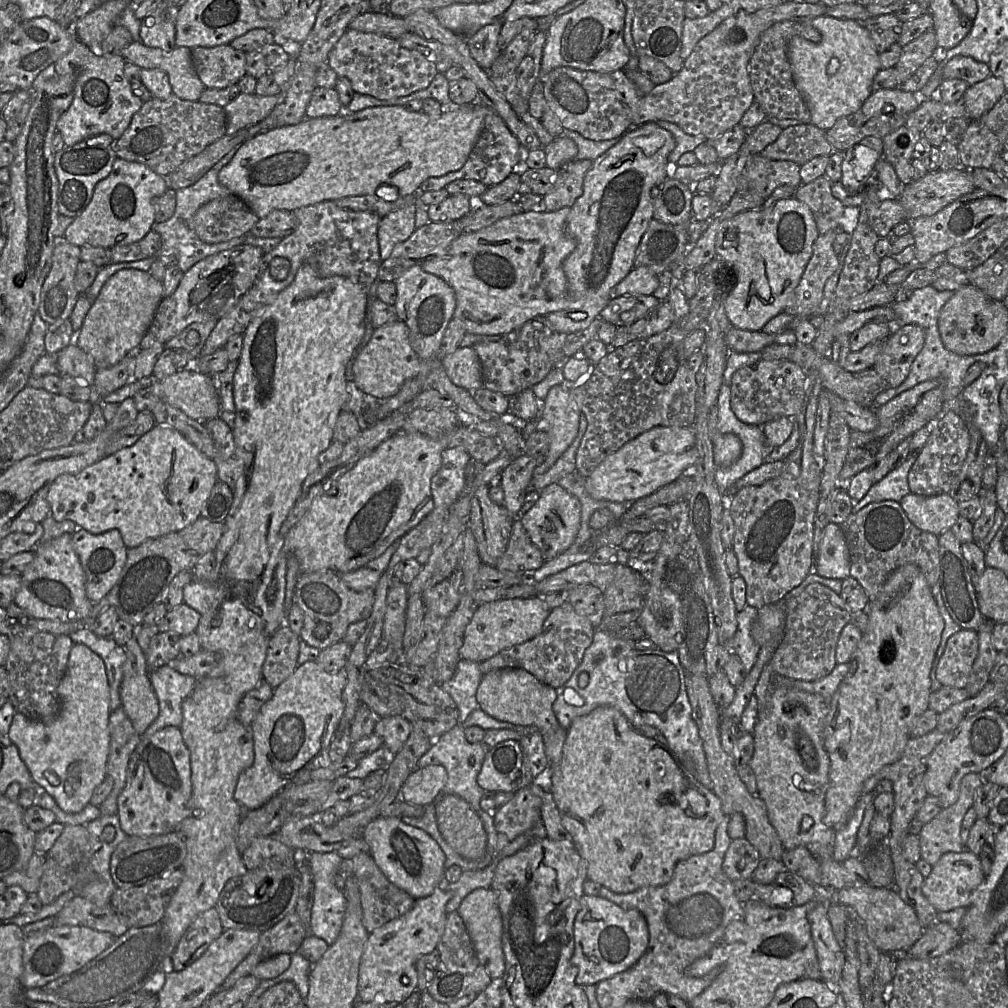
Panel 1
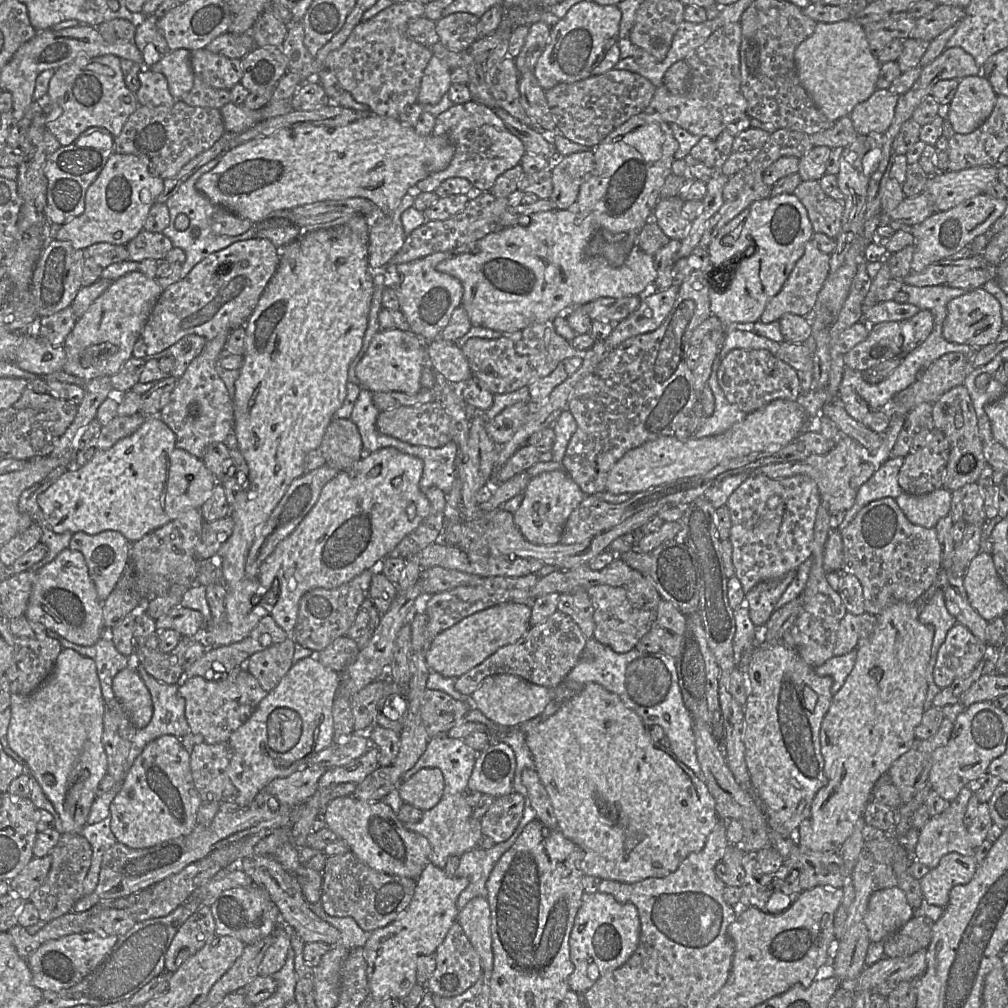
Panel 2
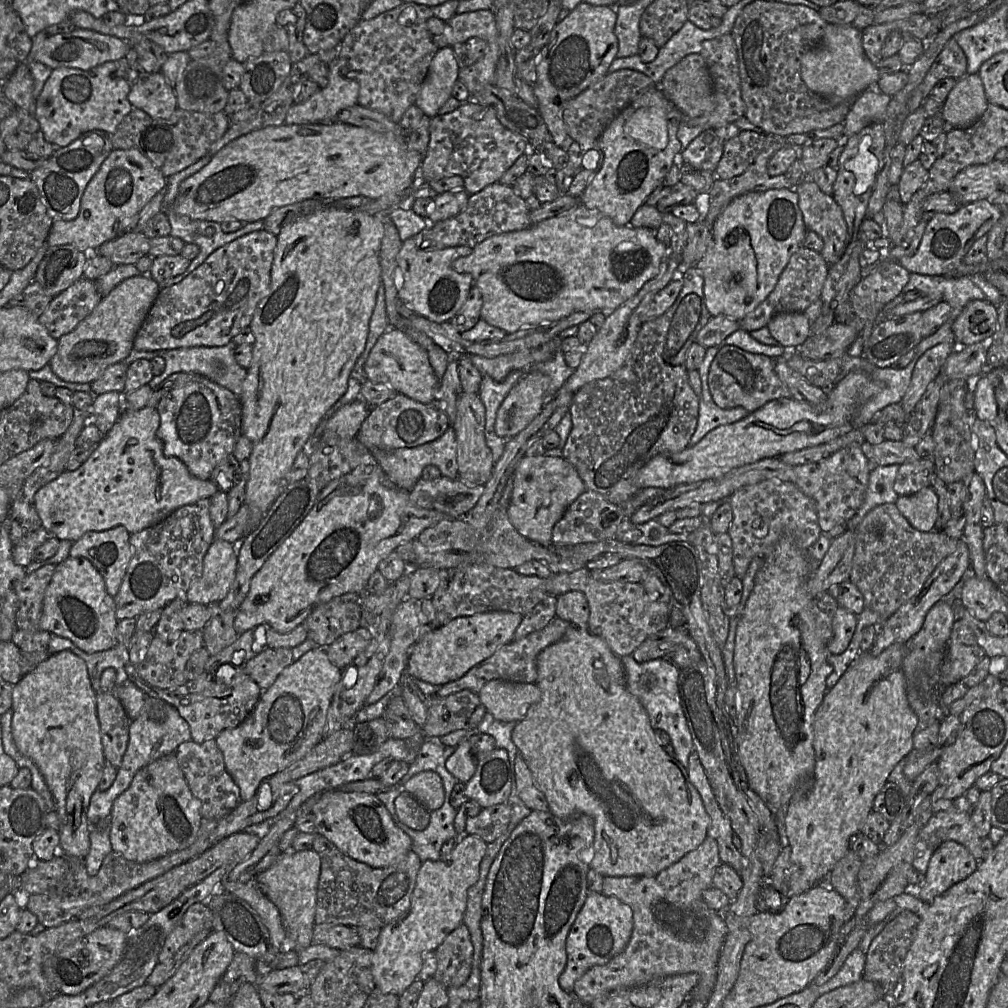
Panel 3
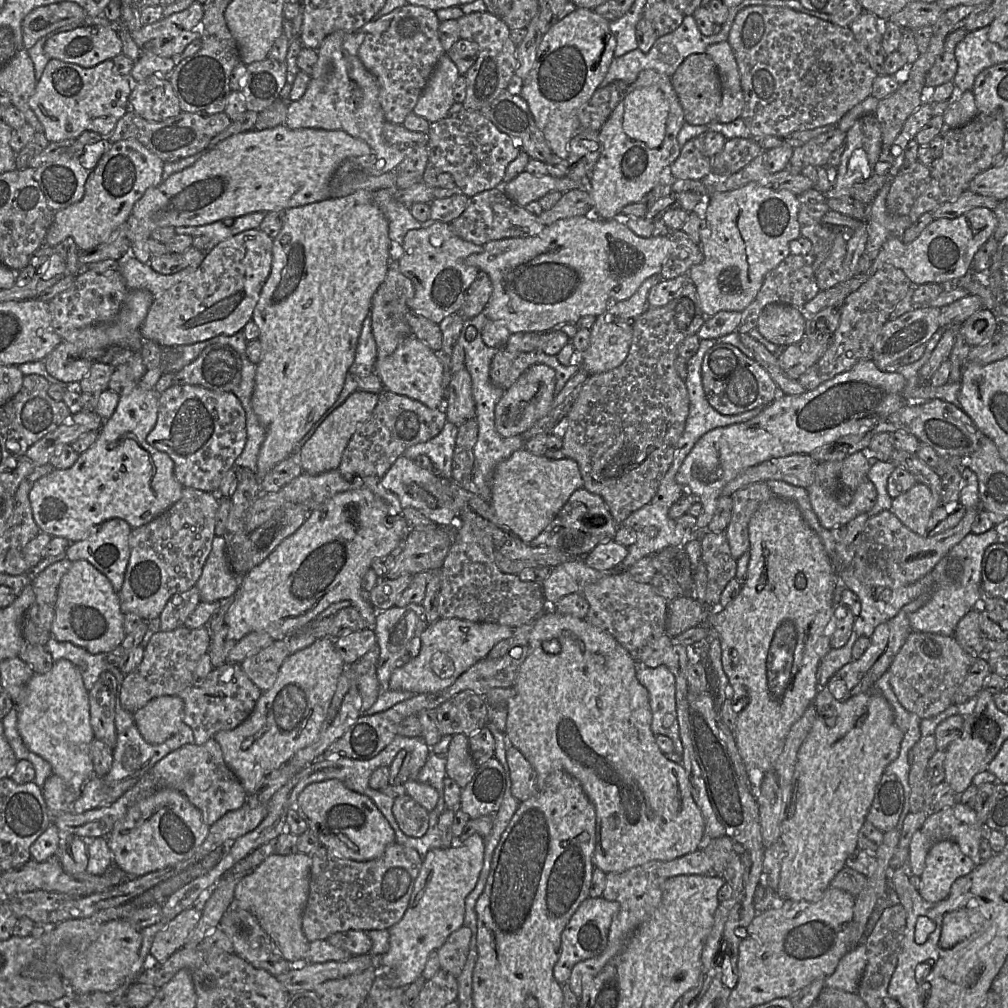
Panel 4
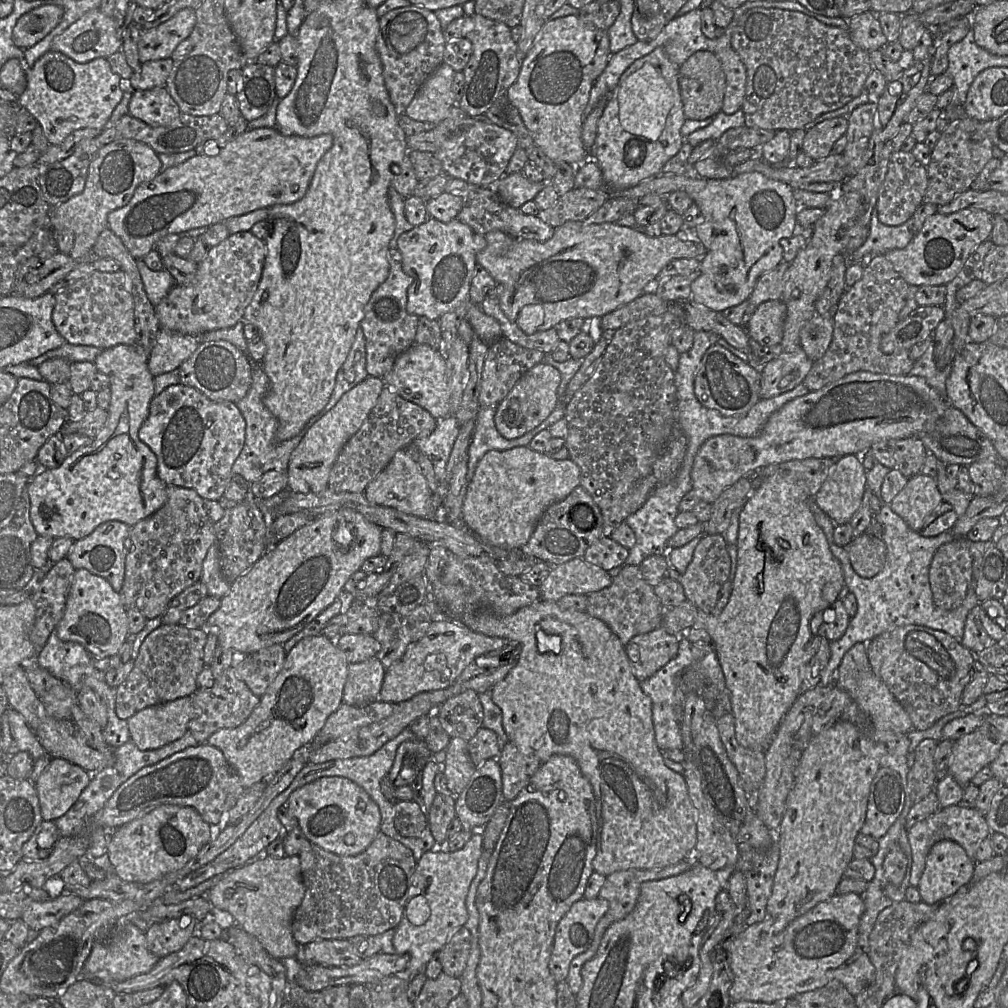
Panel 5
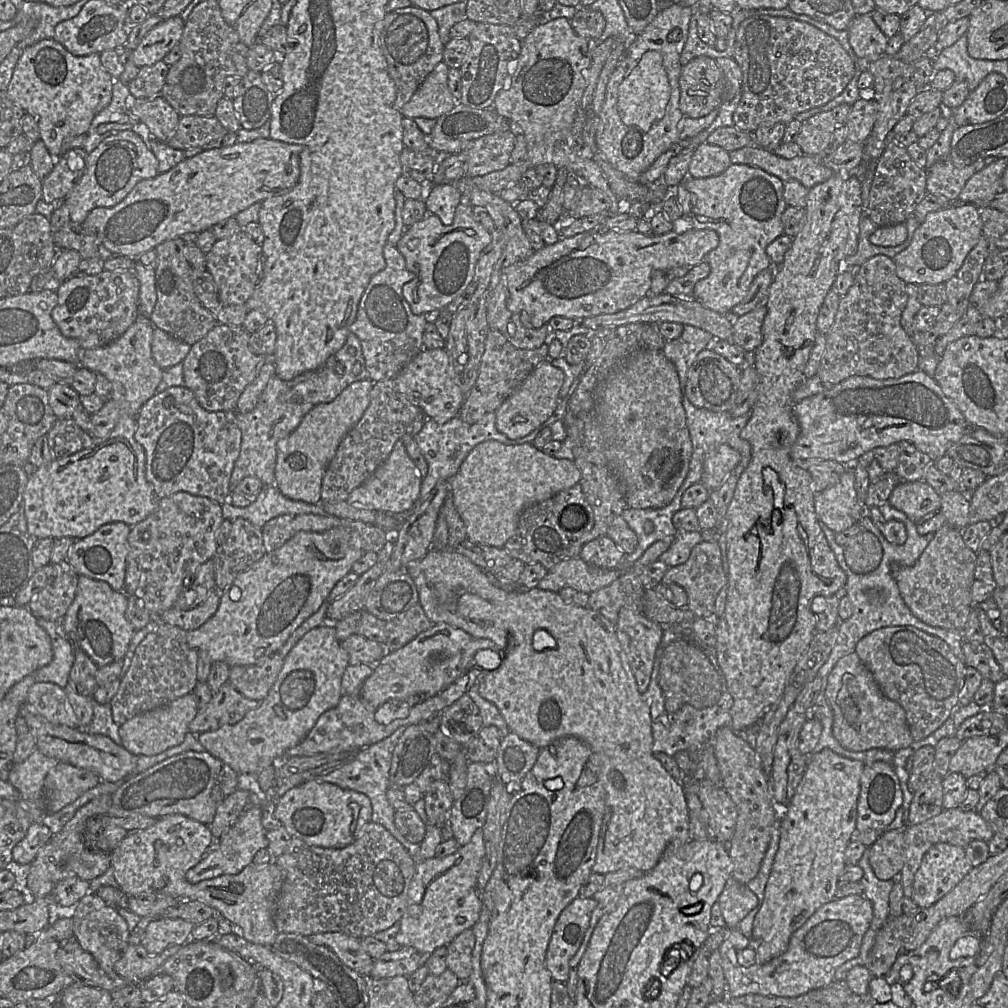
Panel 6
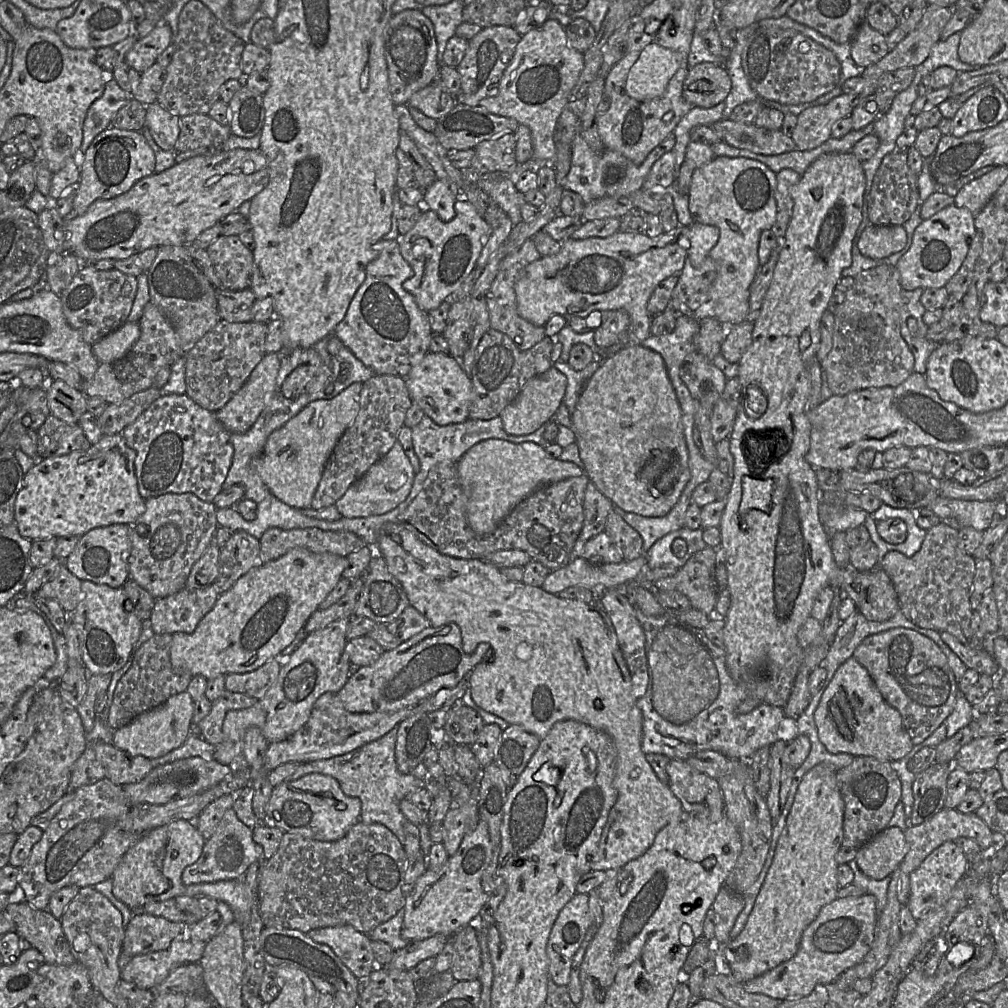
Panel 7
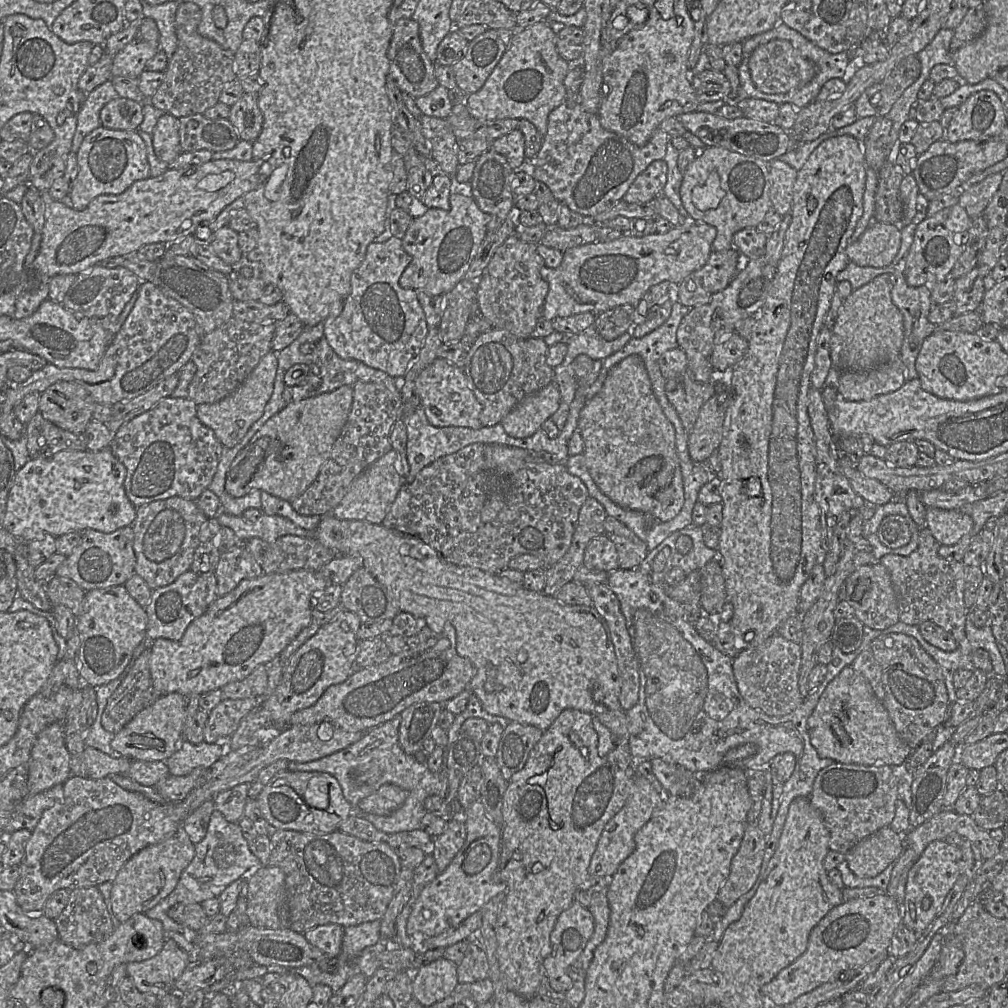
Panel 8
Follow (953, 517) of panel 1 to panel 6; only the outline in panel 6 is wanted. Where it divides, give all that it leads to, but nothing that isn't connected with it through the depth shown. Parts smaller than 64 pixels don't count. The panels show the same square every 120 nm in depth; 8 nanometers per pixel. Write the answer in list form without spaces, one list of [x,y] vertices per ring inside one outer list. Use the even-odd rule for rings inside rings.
[[[924,480],[915,482],[898,481],[888,501],[891,506],[903,512],[915,523],[917,523],[926,514],[941,509],[941,496]]]

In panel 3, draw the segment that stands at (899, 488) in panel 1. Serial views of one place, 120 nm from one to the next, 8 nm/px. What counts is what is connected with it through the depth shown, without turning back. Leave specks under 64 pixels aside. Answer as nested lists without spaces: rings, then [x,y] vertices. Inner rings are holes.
[[[898,464],[878,465],[870,472],[864,501],[856,514],[847,521],[847,530],[855,530],[873,508],[885,503],[895,504],[899,495],[895,492],[893,485],[899,466]]]

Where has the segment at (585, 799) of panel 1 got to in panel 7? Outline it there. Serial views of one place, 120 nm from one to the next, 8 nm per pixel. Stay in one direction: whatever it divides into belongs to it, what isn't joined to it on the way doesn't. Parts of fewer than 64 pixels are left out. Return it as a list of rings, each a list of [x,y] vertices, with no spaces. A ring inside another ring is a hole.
[[[406,522],[387,523],[383,525],[376,545],[386,561],[389,572],[402,584],[410,605],[423,614],[430,621],[431,626],[440,627],[448,623],[456,623],[461,630],[463,650],[468,654],[473,653],[478,644],[482,642],[491,645],[491,653],[486,651],[486,655],[489,655],[491,660],[479,662],[469,673],[469,689],[477,706],[501,717],[509,724],[521,726],[526,731],[535,734],[540,740],[548,734],[554,723],[566,719],[585,723],[597,730],[603,731],[612,739],[616,750],[613,786],[616,789],[617,798],[609,812],[596,855],[590,865],[592,871],[606,872],[607,870],[621,869],[629,861],[642,856],[652,845],[656,834],[663,827],[672,822],[680,821],[682,815],[685,814],[681,802],[672,793],[669,786],[663,784],[658,779],[641,749],[643,715],[637,706],[637,698],[633,694],[631,674],[620,649],[614,626],[598,601],[595,600],[593,603],[585,603],[577,599],[561,598],[557,594],[551,594],[545,591],[542,587],[528,585],[522,581],[511,582],[502,575],[500,568],[483,559],[463,559],[445,555],[441,553],[425,535],[421,534],[417,529]]]

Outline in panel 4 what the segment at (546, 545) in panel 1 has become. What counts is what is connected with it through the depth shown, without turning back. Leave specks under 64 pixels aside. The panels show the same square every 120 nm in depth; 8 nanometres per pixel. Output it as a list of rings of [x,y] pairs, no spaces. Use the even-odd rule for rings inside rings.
[[[522,448],[496,466],[491,478],[490,504],[499,524],[529,543],[556,517],[571,494],[583,487],[579,466],[573,459],[552,460]]]

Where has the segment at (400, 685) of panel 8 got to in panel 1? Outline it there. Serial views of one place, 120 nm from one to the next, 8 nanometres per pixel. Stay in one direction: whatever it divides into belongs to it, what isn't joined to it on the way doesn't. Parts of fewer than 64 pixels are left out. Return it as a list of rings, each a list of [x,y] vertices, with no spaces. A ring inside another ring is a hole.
[[[540,596],[503,598],[479,605],[465,629],[460,659],[481,663],[504,649],[536,637],[551,611]]]

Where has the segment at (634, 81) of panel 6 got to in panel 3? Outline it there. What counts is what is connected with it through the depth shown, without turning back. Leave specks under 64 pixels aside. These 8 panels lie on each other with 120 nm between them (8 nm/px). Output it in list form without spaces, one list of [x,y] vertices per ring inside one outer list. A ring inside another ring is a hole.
[[[657,107],[638,108],[624,125],[626,138],[656,150],[662,150],[668,143],[665,113]]]

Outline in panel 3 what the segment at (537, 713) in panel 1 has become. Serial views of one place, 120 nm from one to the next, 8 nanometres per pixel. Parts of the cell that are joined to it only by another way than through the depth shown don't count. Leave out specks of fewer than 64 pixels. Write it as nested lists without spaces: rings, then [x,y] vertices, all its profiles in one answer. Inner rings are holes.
[[[491,680],[482,687],[478,696],[495,719],[518,722],[529,706],[540,700],[541,691],[535,683]]]

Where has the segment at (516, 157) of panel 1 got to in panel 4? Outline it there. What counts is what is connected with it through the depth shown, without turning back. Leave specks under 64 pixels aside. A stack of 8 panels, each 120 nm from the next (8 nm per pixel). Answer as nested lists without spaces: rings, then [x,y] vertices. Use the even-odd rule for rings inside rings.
[[[462,109],[430,123],[428,161],[453,176],[456,186],[468,198],[495,187],[502,187],[508,165],[522,150],[510,135],[500,131],[480,111]]]

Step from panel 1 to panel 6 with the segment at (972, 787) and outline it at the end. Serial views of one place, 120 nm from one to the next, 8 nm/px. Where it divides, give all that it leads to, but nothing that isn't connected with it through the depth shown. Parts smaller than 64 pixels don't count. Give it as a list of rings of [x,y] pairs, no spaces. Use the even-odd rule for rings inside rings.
[[[960,808],[944,809],[939,815],[917,825],[904,828],[904,839],[908,846],[908,860],[898,878],[903,888],[903,896],[912,897],[914,876],[925,853],[935,844],[948,843],[965,848],[973,840],[990,841],[994,832],[976,810],[964,812]]]

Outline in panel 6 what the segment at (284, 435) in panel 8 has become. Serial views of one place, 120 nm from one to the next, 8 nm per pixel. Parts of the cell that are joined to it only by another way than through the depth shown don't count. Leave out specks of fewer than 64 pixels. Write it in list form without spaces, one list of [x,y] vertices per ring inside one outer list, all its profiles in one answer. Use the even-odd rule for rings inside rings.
[[[361,380],[347,386],[332,402],[312,408],[299,426],[277,444],[276,486],[287,498],[308,504],[321,502],[321,486],[325,471],[346,434],[360,421],[370,404],[374,382]]]

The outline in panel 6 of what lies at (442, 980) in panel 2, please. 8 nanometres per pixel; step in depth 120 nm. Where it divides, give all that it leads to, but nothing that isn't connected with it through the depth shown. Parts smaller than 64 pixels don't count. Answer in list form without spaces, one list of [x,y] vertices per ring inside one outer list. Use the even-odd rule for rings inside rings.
[[[466,929],[446,946],[447,970],[453,972],[460,982],[469,980],[472,971],[472,951],[474,945],[474,933],[472,929]]]

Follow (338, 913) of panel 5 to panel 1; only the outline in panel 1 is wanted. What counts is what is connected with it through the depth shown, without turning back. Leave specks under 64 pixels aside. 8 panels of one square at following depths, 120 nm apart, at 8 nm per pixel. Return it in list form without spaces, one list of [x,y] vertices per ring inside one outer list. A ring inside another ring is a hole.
[[[361,853],[352,858],[343,859],[338,873],[346,874],[346,878],[348,876],[356,877],[360,890],[363,925],[368,933],[407,913],[416,901],[384,875],[370,854]]]

